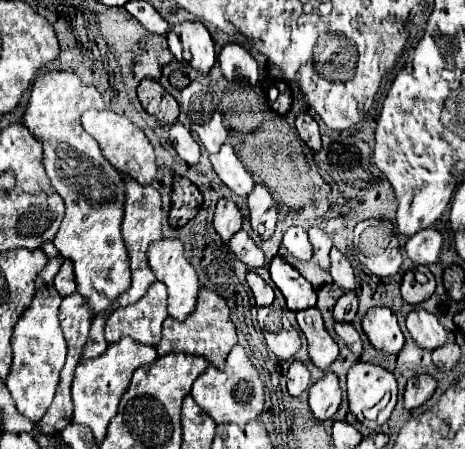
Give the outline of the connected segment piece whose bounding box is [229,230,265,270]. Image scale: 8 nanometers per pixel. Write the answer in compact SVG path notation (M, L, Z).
M239 230L231 240L229 240L229 248L235 252L235 256L245 262L249 268L257 270L265 266L265 256L263 250L251 240L251 236L245 230Z

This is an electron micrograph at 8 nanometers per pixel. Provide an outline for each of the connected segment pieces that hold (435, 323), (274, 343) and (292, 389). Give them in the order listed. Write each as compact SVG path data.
M413 310L407 314L407 330L411 338L429 352L443 346L449 338L449 334L439 324L439 320L425 310Z
M283 320L283 332L279 334L271 334L271 344L269 344L269 350L283 362L291 360L293 354L301 348L301 338L297 334L297 330L287 322Z
M293 362L287 370L287 390L291 396L299 396L309 388L309 370L301 362Z

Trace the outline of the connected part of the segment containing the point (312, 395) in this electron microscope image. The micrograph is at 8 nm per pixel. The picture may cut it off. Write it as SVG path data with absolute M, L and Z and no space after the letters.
M327 372L319 382L309 388L309 408L317 420L331 420L341 404L339 380L333 372Z

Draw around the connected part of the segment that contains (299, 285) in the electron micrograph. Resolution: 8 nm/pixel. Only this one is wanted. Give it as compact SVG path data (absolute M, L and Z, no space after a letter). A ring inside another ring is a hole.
M275 256L273 262L269 264L269 272L271 272L271 280L275 282L275 286L283 292L289 310L299 312L303 308L315 306L315 302L317 302L315 290L283 258Z

